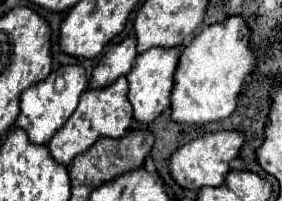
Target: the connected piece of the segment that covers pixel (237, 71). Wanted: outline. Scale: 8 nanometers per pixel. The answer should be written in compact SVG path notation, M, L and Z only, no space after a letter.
M231 16L221 24L203 28L179 54L171 90L171 118L187 124L207 124L227 118L241 94L245 76L253 70L255 56L249 48L249 30L243 18Z

